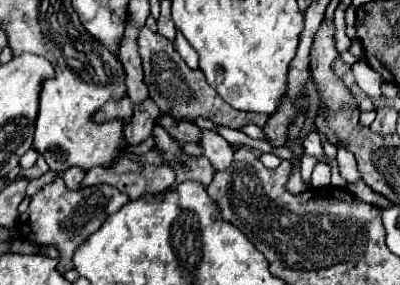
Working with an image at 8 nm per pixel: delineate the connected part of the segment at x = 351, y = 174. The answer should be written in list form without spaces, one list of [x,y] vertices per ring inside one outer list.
[[[338,147],[338,157],[336,159],[338,159],[338,171],[348,183],[354,183],[354,181],[360,179],[360,173],[356,169],[356,161],[354,161],[350,151],[346,151],[344,147]]]

